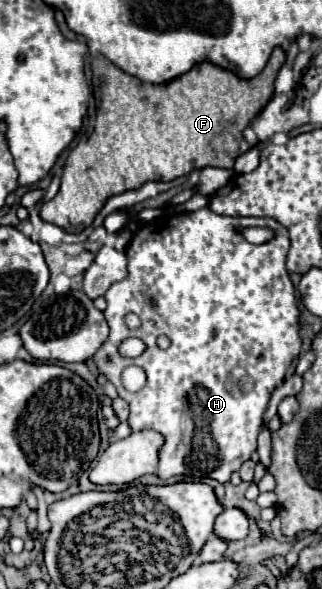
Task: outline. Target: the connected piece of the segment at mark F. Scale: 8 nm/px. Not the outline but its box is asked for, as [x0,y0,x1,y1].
[40,48,286,234]

